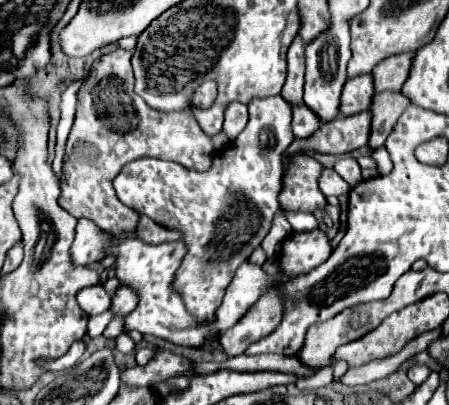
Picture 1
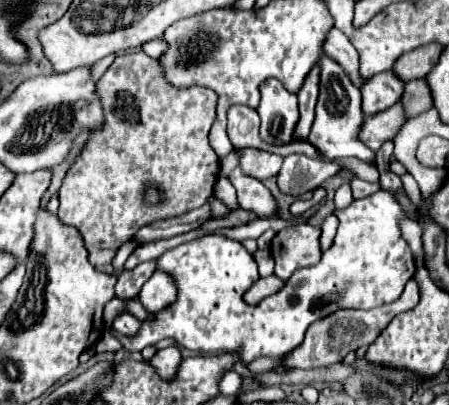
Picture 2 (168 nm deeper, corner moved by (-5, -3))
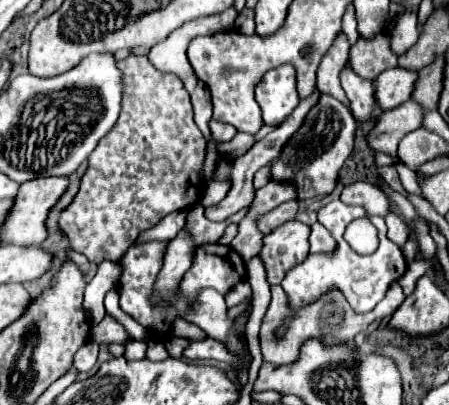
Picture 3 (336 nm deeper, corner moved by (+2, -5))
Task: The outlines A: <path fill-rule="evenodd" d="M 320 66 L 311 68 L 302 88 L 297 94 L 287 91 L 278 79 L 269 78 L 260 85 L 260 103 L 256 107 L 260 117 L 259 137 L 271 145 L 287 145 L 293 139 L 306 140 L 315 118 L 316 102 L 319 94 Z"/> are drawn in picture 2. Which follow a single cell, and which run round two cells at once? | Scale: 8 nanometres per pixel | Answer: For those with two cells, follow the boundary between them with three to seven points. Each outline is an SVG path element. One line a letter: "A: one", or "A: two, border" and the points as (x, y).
A: two, border (297, 94), (299, 118), (295, 124), (293, 138)

